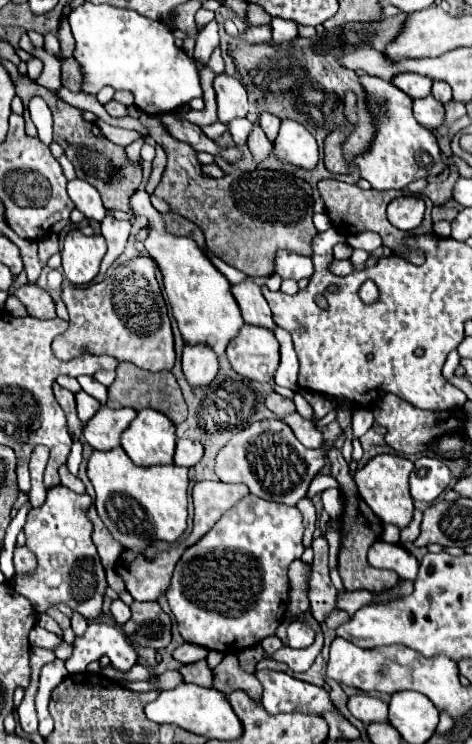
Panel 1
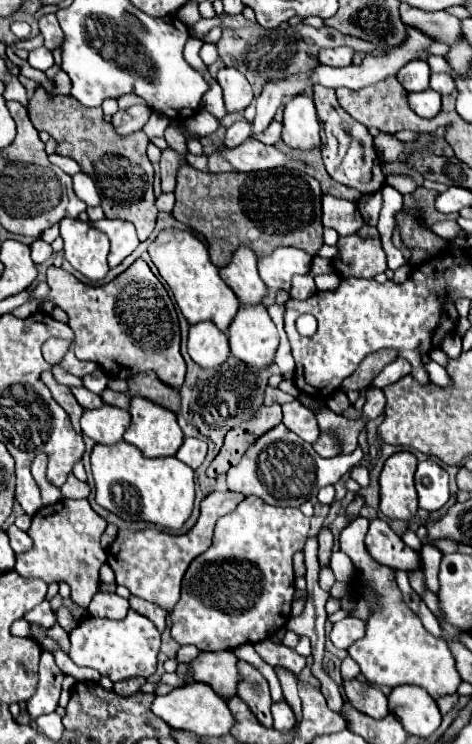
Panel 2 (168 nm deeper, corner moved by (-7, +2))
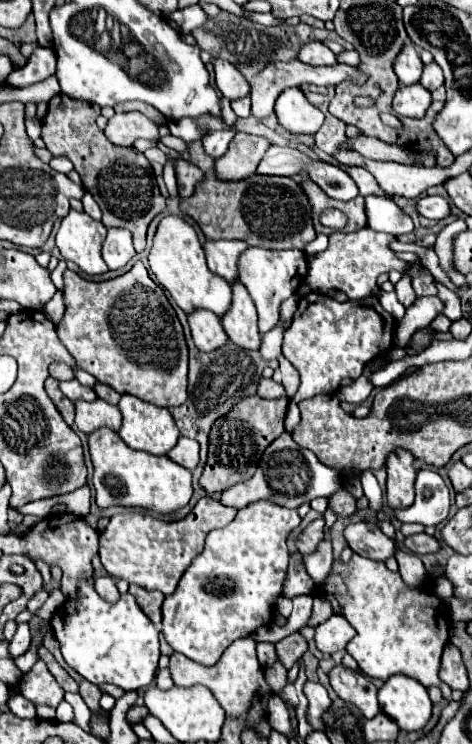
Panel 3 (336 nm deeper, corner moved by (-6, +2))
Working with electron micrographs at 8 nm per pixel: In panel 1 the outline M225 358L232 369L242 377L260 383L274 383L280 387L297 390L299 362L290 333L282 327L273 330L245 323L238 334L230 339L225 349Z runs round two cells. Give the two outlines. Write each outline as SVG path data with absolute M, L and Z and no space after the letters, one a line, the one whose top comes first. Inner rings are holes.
M245 323L226 346L225 358L229 361L232 369L240 376L260 383L273 383L273 374L280 361L279 343L273 330Z
M282 327L273 329L274 336L279 343L280 361L273 374L273 383L280 387L297 390L299 362L290 333Z

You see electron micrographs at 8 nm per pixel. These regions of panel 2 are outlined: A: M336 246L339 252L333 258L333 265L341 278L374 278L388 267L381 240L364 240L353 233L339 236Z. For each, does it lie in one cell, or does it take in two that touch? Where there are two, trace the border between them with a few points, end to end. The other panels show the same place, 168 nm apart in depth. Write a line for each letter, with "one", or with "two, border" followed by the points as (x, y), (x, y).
A: one

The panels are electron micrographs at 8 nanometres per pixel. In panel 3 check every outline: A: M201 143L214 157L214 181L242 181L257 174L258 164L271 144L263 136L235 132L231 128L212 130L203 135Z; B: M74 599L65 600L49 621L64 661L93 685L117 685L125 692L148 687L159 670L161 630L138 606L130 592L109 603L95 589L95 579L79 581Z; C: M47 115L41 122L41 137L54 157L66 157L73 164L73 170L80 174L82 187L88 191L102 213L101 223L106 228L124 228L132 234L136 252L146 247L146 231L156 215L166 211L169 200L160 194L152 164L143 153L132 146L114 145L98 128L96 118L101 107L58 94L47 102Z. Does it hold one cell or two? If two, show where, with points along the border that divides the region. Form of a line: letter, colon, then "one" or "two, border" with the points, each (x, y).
A: two, border (235, 132), (225, 151), (215, 160)
B: one
C: one

